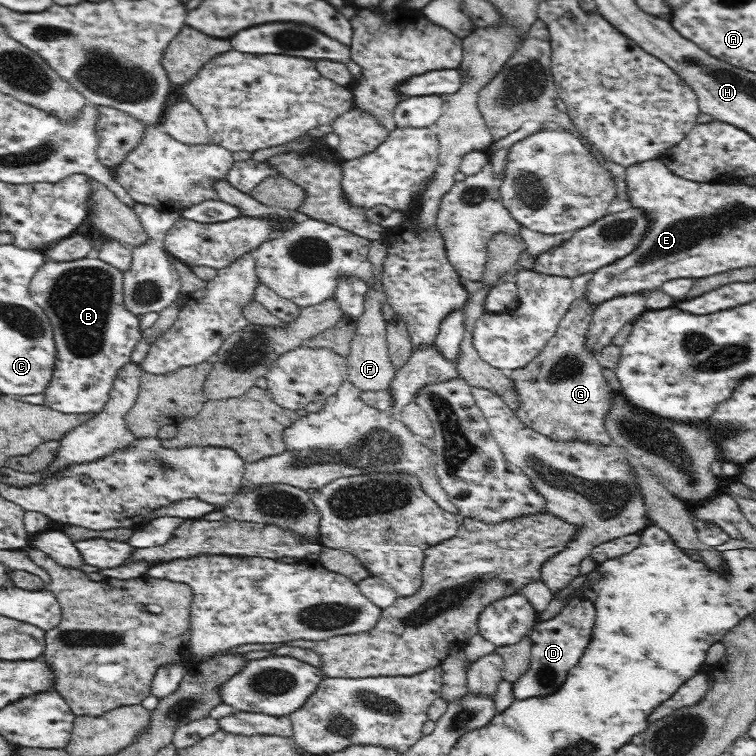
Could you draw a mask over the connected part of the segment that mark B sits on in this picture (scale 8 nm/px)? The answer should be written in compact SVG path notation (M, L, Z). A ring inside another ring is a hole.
M94 254L71 261L46 260L29 287L33 301L48 314L56 339L56 366L44 390L45 405L64 414L98 414L110 398L115 376L131 360L132 351L143 338L138 316L123 305L123 272Z

